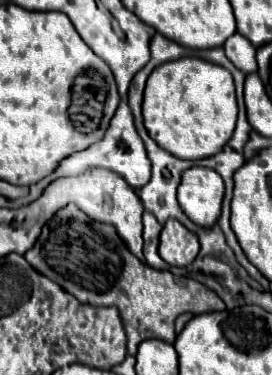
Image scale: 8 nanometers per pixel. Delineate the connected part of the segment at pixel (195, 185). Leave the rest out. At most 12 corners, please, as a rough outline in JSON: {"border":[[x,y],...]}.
{"border":[[216,170],[182,172],[178,202],[192,222],[220,216],[224,182]]}

